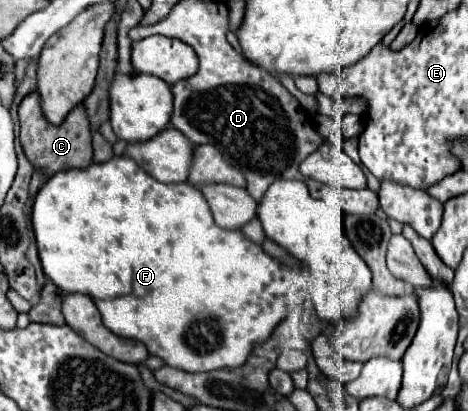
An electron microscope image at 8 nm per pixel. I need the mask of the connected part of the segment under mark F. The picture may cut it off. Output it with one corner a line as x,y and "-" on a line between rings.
128,155
112,157
106,163
92,163
86,169
66,169
66,171
54,173
52,177
46,179
46,183
34,195
30,219
32,219
32,229
34,229
34,237
36,237
42,271
52,283
56,283
64,293
82,293
82,295
92,297
102,315
104,325
114,335
138,339
148,347
150,355
162,357
166,365
172,365
178,369
188,369
190,373
244,365
246,357
252,351
252,345
266,341
270,337
270,333
274,331
274,327
290,313
290,309
300,305
306,299
306,289
310,283
306,269
300,271
300,269
282,267
276,259
268,257
260,245
246,239
242,235
242,231
220,229
214,223
210,207
200,189
192,187
190,183
170,183
170,185
160,183
154,177
150,177
150,173
140,169
140,165

